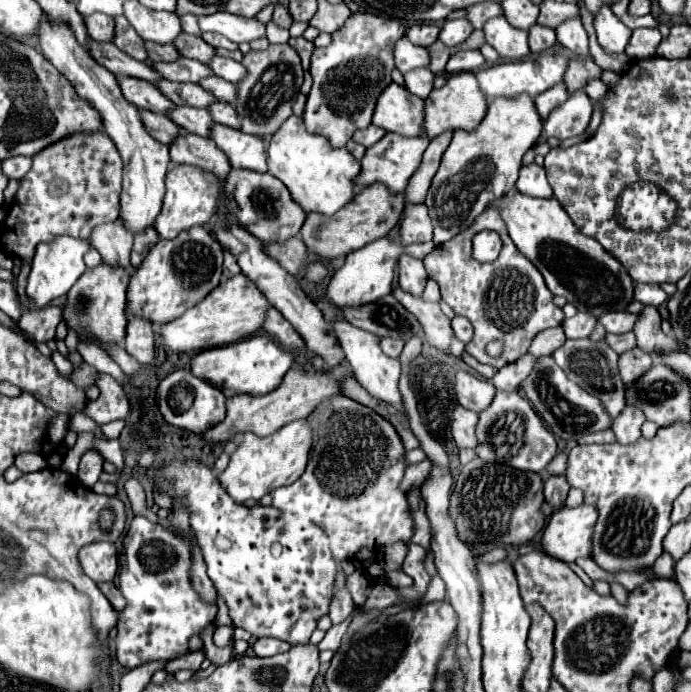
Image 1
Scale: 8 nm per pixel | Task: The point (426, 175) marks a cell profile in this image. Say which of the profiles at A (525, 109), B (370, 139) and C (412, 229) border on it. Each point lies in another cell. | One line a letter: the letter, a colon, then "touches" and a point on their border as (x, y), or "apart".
A: touches (438, 167)
B: apart
C: touches (414, 203)

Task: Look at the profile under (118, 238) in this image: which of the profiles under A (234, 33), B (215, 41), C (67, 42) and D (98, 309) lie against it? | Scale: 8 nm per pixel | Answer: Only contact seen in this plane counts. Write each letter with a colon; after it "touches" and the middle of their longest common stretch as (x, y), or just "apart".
A: apart
B: apart
C: touches (125, 225)
D: touches (113, 265)

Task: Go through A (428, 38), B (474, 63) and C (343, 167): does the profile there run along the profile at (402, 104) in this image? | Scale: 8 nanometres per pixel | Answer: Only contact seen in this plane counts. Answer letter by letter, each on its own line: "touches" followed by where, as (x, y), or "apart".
A: apart
B: apart
C: apart

